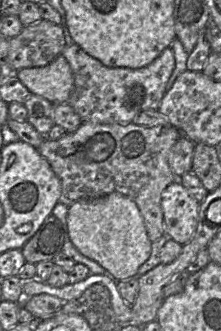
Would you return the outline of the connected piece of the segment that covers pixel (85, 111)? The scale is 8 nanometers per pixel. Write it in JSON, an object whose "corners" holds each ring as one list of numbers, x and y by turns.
{"corners":[[75,43,66,45,61,54,68,61,74,78,68,104,82,122,94,124,128,124,141,111,158,110,166,92,166,84,175,68,175,56,170,46,153,62,138,69,107,67]]}

